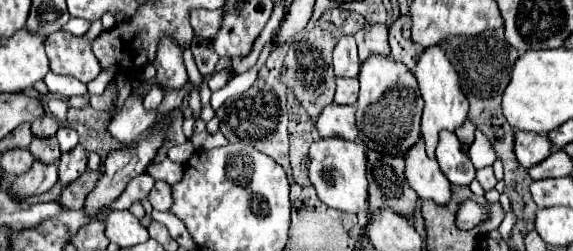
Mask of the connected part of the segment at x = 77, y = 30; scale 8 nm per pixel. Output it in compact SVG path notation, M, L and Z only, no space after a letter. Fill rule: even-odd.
M71 18L63 29L69 31L75 36L81 36L88 31L91 22L82 18Z

